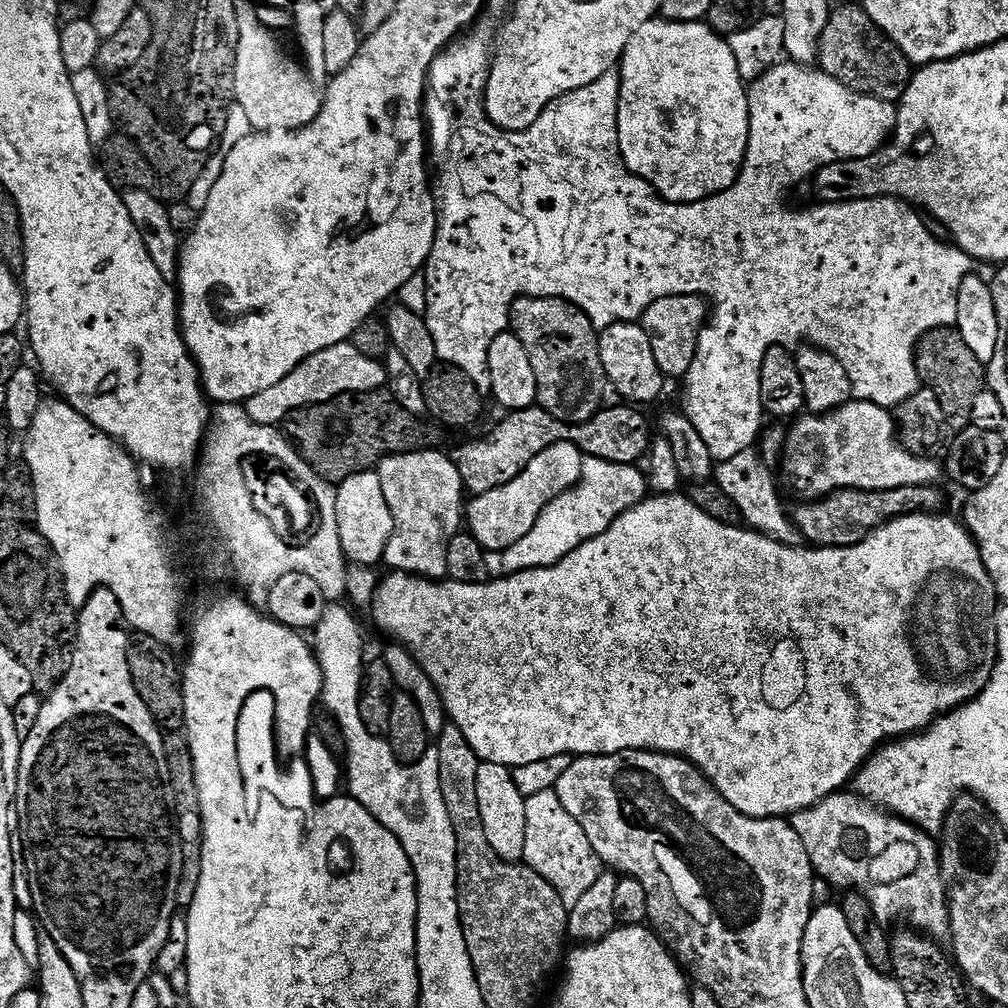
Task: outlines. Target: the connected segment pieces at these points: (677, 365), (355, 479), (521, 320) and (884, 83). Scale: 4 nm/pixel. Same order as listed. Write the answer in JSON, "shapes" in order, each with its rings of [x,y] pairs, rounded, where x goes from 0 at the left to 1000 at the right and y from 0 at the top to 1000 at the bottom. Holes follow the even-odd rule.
{"shapes":[[[[658,294],[640,308],[637,314],[639,330],[645,335],[649,357],[661,375],[678,375],[687,367],[690,344],[694,341],[694,329],[704,316],[704,302],[696,294]]],[[[376,467],[351,470],[339,477],[332,488],[331,503],[335,510],[335,530],[342,553],[350,561],[376,561],[380,557],[381,547],[391,526],[391,514],[383,498],[383,490],[379,490]]],[[[516,294],[508,302],[505,324],[523,345],[530,365],[533,379],[533,402],[564,421],[583,419],[600,402],[601,376],[600,365],[595,361],[595,343],[583,343],[581,339],[593,339],[593,327],[585,327],[586,319],[575,306],[563,298],[552,295]],[[585,359],[584,369],[591,373],[591,381],[585,383],[582,399],[577,403],[558,403],[555,395],[558,391],[559,367],[564,360],[577,362]]],[[[852,3],[841,4],[838,8],[830,7],[826,11],[825,16],[819,22],[819,30],[815,30],[812,51],[813,51],[813,70],[835,81],[835,85],[847,89],[853,95],[866,95],[872,99],[892,101],[905,79],[906,64],[895,54],[890,44],[874,32],[873,27],[862,18]]]]}

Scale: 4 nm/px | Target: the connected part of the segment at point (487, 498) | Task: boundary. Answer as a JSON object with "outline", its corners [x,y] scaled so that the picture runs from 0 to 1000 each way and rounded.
{"outline":[[[552,439],[530,454],[508,478],[485,489],[469,491],[462,500],[462,520],[468,533],[488,550],[499,549],[512,538],[517,538],[529,526],[545,497],[574,479],[580,455],[572,441]]]}

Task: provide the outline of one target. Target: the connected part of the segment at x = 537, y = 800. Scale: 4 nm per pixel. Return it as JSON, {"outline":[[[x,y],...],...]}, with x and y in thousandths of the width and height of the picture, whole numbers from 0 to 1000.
{"outline":[[[551,784],[521,793],[520,813],[522,825],[519,856],[538,867],[538,871],[542,871],[542,875],[554,883],[560,897],[572,897],[591,878],[597,864],[585,831],[581,831],[575,816],[562,808],[562,800],[558,800]]]}

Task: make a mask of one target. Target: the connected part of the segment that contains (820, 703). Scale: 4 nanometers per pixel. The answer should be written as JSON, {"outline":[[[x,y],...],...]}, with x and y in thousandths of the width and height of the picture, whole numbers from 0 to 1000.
{"outline":[[[647,490],[631,500],[623,508],[617,509],[611,517],[599,529],[593,530],[588,536],[573,542],[564,552],[554,557],[552,561],[544,563],[522,564],[520,567],[509,567],[502,574],[489,573],[482,579],[459,579],[447,573],[439,577],[426,575],[419,571],[410,571],[403,567],[386,566],[385,572],[378,574],[373,580],[373,589],[367,600],[367,607],[373,614],[373,619],[381,627],[386,627],[398,640],[409,648],[410,653],[417,659],[419,665],[429,675],[434,687],[437,688],[438,696],[443,707],[443,713],[458,724],[465,740],[471,744],[477,755],[500,758],[507,764],[523,760],[526,757],[538,756],[539,753],[550,752],[552,749],[565,749],[567,751],[609,749],[617,745],[643,745],[657,746],[669,750],[676,750],[685,757],[689,758],[696,767],[697,773],[705,778],[736,808],[740,808],[749,813],[768,813],[771,812],[784,812],[790,806],[801,802],[807,802],[809,798],[814,798],[821,790],[834,785],[837,778],[846,773],[849,767],[857,761],[858,756],[865,751],[870,742],[882,737],[886,732],[896,732],[918,725],[924,718],[928,718],[934,710],[948,705],[956,698],[962,697],[972,689],[980,679],[982,668],[988,664],[988,649],[990,640],[988,637],[988,609],[990,606],[990,592],[988,590],[988,577],[982,565],[978,563],[974,556],[974,550],[970,546],[968,537],[964,535],[964,529],[951,515],[938,510],[926,510],[924,508],[908,508],[905,512],[893,512],[873,524],[869,524],[854,540],[839,542],[838,544],[814,544],[813,542],[786,543],[766,537],[763,533],[755,531],[751,527],[743,526],[738,522],[717,520],[704,510],[700,510],[688,496],[679,490],[654,491]]]}

